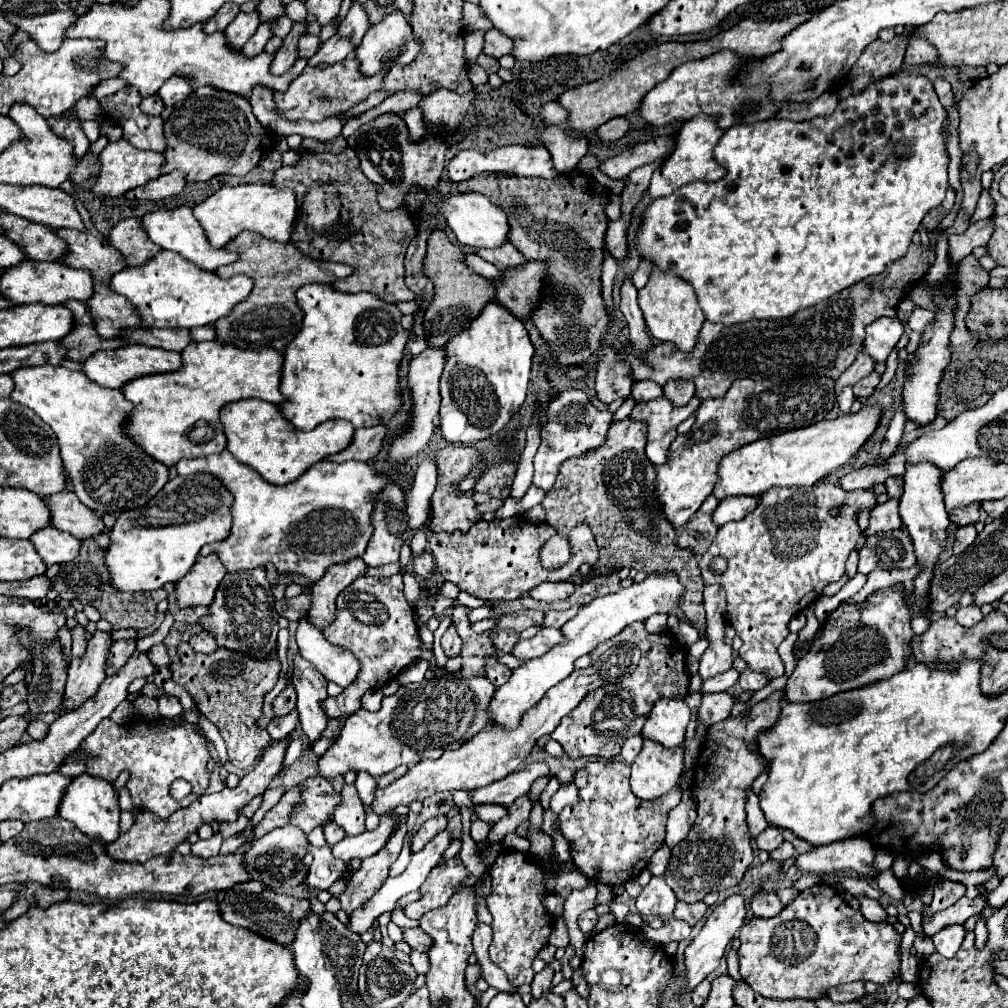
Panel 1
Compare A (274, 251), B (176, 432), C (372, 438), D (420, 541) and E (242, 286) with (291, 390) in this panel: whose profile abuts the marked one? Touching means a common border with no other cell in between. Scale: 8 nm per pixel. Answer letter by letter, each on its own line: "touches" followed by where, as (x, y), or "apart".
A: touches (301, 309)
B: touches (280, 382)
C: touches (369, 426)
D: apart
E: apart

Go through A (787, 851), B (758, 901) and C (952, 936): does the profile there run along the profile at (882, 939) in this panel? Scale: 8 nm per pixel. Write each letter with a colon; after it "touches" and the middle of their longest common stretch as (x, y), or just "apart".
A: apart
B: touches (768, 917)
C: apart

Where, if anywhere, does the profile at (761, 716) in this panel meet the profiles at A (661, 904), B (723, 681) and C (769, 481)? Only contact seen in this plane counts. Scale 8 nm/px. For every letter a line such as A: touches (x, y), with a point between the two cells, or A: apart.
A: touches (671, 888)
B: apart
C: apart

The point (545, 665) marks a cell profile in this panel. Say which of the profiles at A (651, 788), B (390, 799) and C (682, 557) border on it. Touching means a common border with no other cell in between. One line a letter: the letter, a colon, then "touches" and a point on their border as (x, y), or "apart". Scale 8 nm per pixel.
A: apart
B: touches (533, 705)
C: touches (678, 581)

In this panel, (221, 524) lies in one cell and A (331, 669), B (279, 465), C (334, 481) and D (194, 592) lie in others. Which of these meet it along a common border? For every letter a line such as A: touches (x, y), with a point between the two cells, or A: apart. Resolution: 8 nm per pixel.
A: apart
B: apart
C: touches (231, 507)
D: touches (188, 571)

